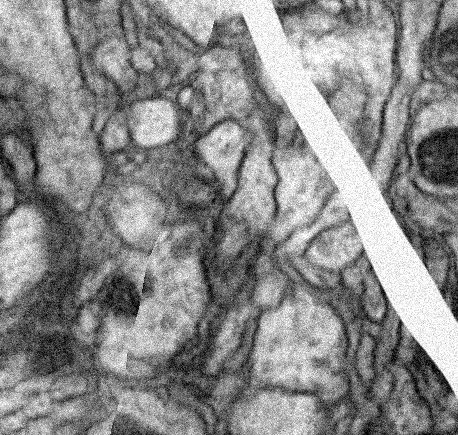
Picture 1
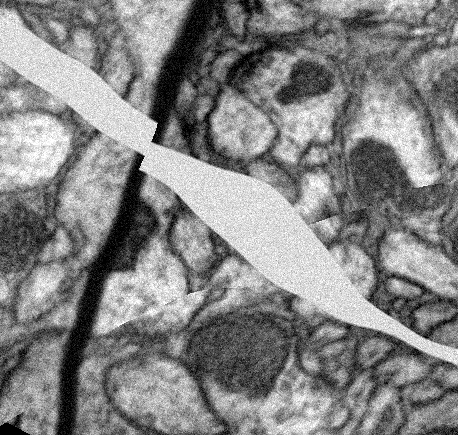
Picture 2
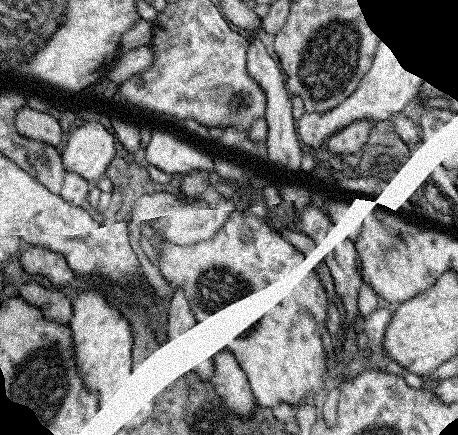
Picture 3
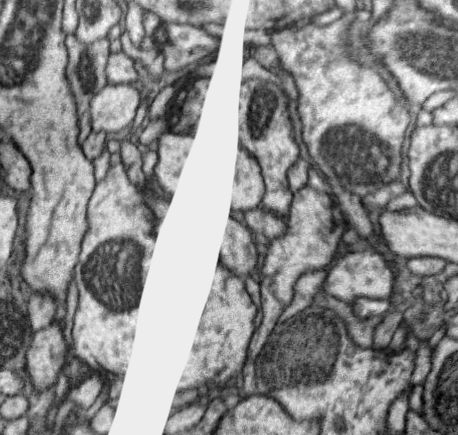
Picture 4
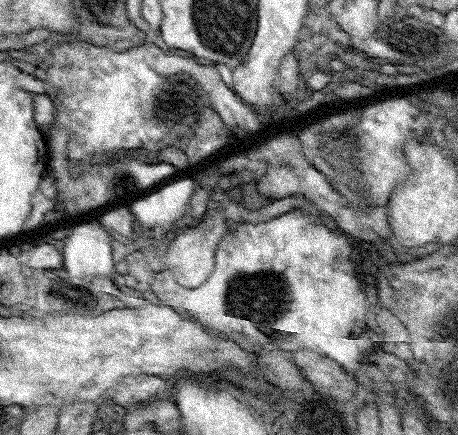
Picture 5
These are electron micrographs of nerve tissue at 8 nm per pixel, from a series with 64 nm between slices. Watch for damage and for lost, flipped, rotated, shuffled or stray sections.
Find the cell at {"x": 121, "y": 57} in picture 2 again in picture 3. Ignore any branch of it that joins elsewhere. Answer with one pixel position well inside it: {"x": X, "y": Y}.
{"x": 37, "y": 260}

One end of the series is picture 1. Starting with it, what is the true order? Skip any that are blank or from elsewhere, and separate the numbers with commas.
1, 3, 5, 4, 2

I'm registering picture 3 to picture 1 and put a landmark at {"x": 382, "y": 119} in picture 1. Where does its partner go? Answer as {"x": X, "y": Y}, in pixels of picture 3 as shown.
{"x": 252, "y": 80}

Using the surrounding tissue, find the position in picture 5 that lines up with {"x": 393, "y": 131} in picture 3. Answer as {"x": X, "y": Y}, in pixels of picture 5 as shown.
{"x": 313, "y": 34}

